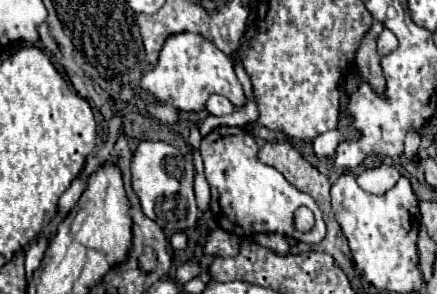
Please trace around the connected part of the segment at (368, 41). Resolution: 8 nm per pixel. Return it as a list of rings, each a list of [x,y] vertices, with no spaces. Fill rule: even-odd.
[[[373,22],[371,30],[367,32],[367,36],[363,38],[359,50],[357,50],[357,56],[355,56],[355,62],[357,62],[357,68],[363,76],[363,80],[377,92],[381,94],[383,92],[383,72],[381,72],[381,56],[377,54],[377,38],[383,30],[383,24],[381,22]]]

